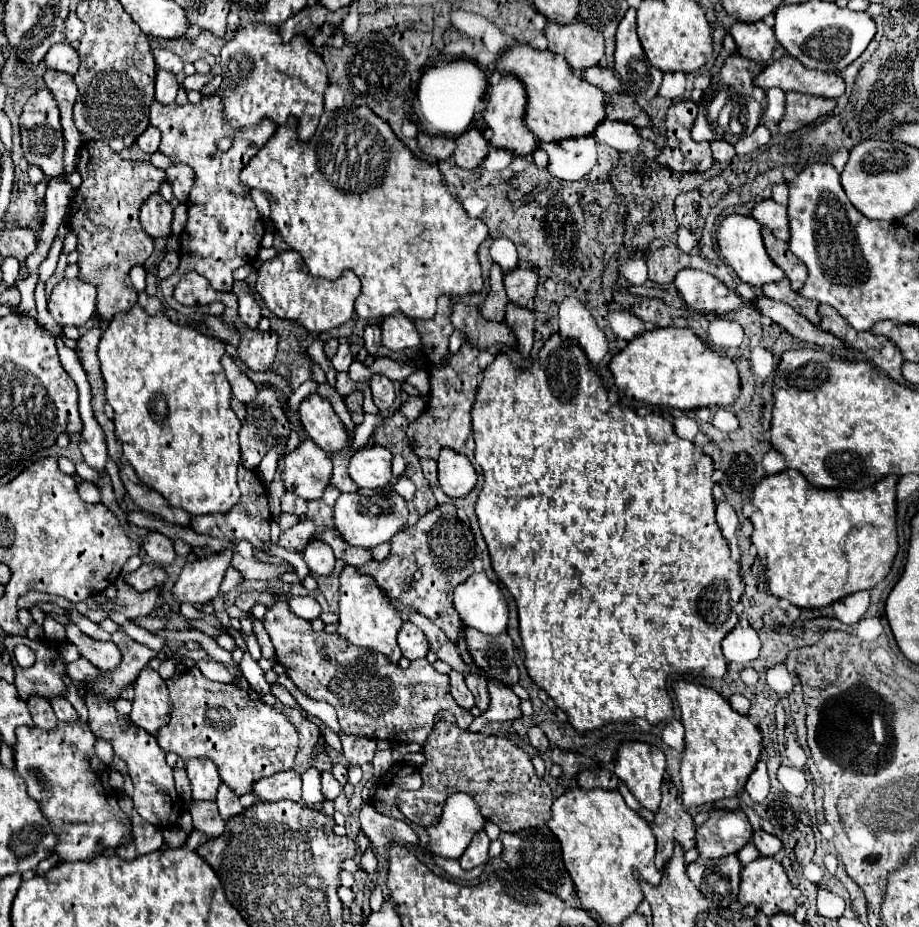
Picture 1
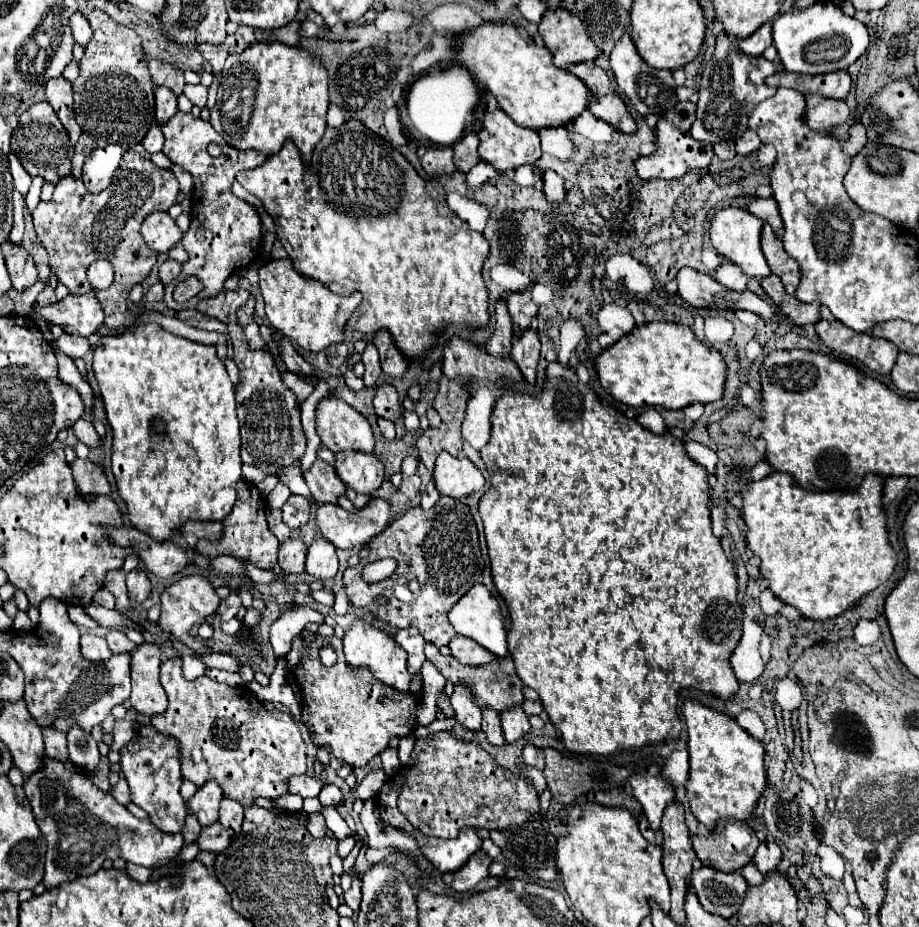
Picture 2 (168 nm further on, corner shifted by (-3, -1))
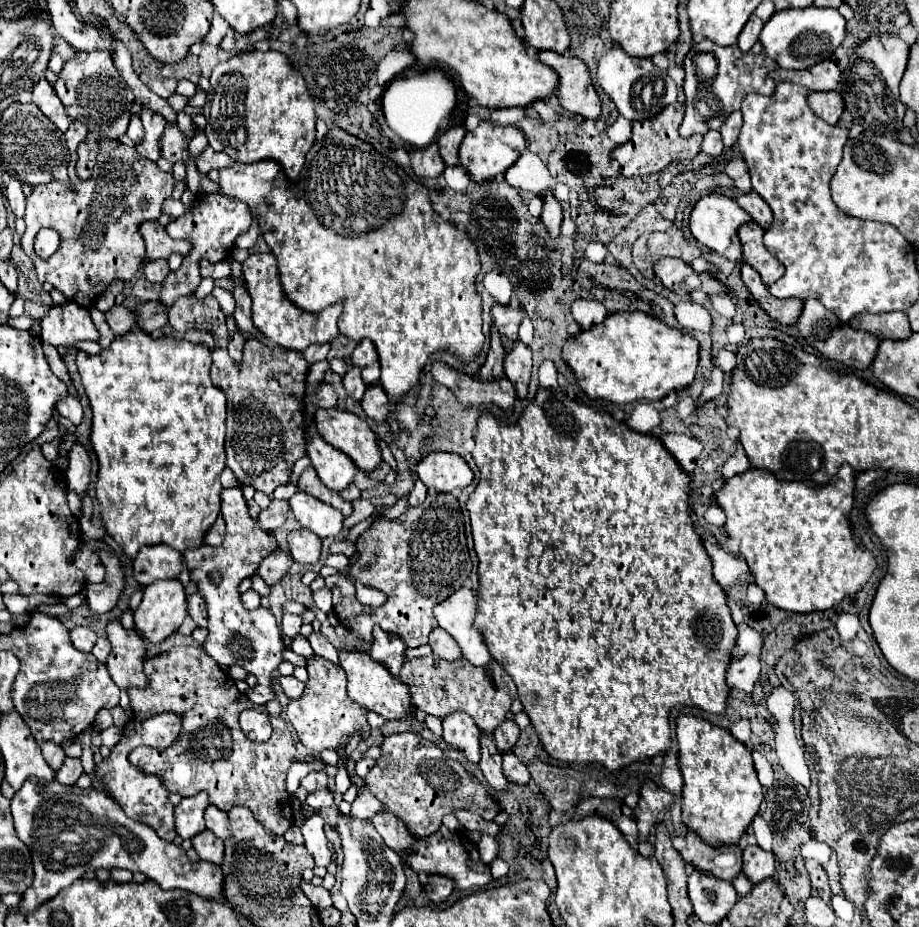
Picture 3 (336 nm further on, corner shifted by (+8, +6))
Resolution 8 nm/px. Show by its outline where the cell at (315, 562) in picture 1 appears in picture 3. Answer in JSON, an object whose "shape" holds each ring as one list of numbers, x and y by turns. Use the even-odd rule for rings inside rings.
{"shape":[[298,529,288,535,290,543,290,555,300,565,314,565,320,559,322,553,322,539,308,529]]}

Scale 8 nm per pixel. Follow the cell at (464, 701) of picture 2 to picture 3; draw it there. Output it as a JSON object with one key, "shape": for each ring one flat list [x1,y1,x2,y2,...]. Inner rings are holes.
{"shape":[[450,713,444,717,444,739,448,745,466,753,466,757,474,763,480,761,480,743,478,743,478,727,468,713]]}

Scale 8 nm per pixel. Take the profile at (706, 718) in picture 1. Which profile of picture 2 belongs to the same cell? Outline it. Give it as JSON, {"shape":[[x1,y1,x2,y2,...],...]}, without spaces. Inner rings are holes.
{"shape":[[687,700,683,706,683,716,687,722,687,732,689,732,689,780,685,784,687,790,687,800,691,806,693,816,707,826,709,832,713,832,715,822,721,818,735,818,735,820,749,820,753,816,753,808,757,806,759,798,763,796,763,790,767,786,765,780,765,766,763,766,763,756,765,748,763,742,755,740,749,736,733,718,719,714,713,708,701,706,697,700]]}

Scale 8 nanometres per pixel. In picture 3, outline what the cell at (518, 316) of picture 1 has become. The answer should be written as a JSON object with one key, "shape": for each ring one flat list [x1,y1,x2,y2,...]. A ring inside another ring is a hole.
{"shape":[[522,341,514,343,514,349,504,357,504,375,514,383,516,395,526,397,532,371,532,351]]}

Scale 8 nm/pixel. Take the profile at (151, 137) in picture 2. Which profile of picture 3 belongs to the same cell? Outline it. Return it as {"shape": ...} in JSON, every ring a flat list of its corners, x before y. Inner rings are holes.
{"shape":[[132,115,130,119,130,127,128,127,128,133,126,133,134,143,142,141,144,137,144,127,142,127,142,121,140,121,140,115]]}

